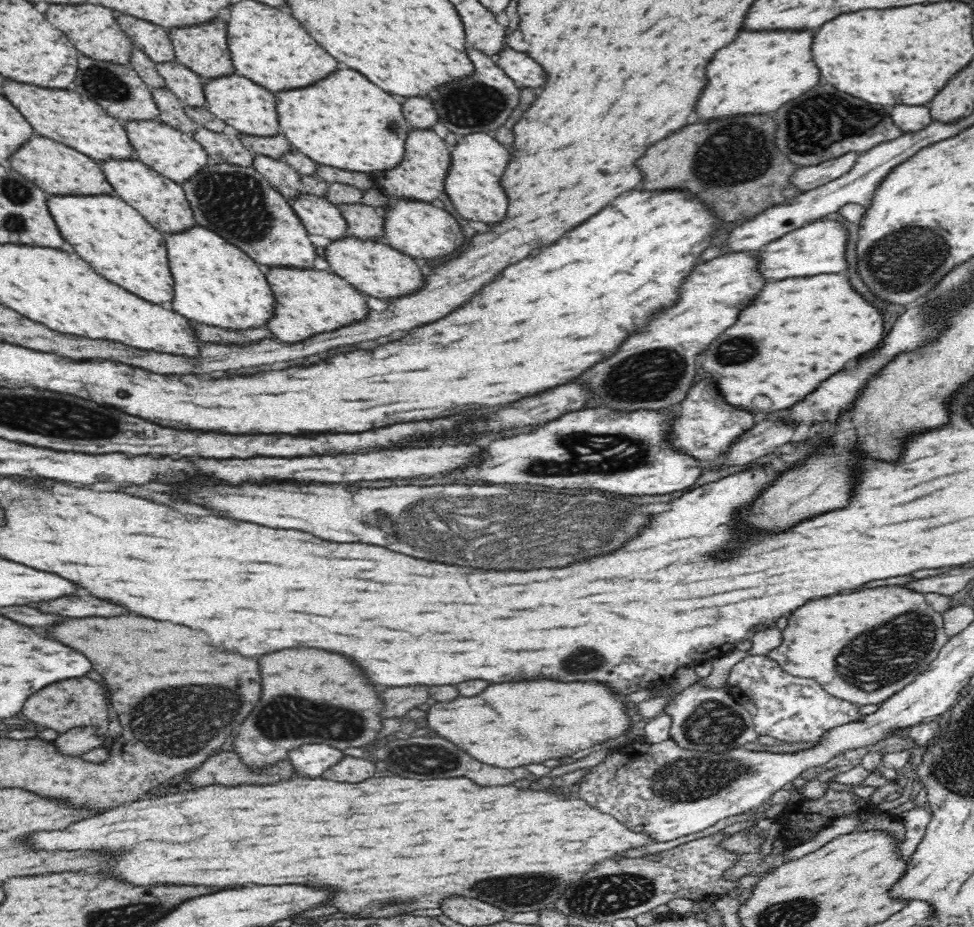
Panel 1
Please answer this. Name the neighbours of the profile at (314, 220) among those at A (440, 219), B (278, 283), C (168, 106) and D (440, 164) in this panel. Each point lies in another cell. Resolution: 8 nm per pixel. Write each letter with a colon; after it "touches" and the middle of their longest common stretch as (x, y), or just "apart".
A: apart
B: apart
C: apart
D: apart

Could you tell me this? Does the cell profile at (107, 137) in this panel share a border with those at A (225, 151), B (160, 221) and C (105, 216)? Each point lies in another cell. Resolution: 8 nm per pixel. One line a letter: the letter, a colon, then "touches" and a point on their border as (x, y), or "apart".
A: apart
B: touches (113, 158)
C: apart

